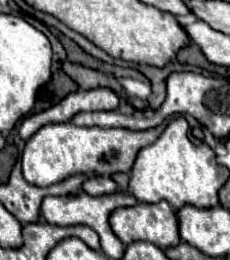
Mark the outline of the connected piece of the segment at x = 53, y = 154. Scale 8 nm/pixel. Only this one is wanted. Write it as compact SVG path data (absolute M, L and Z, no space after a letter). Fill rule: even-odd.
M57 123L45 125L39 129L25 145L21 156L23 177L37 185L49 187L55 183L65 181L77 173L97 173L97 175L113 175L113 173L127 173L131 171L139 149L151 145L165 129L165 123L147 131L129 131L129 129L103 129L103 127L77 127L75 123ZM113 151L115 157L111 161L101 161L105 153Z

